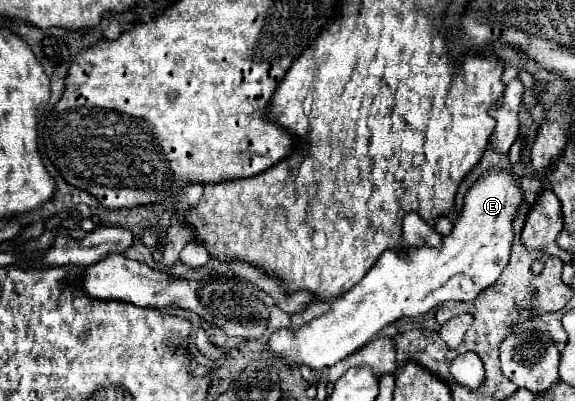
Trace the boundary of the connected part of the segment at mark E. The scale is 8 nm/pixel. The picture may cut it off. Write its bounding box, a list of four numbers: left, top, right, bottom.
[267,169,521,367]

